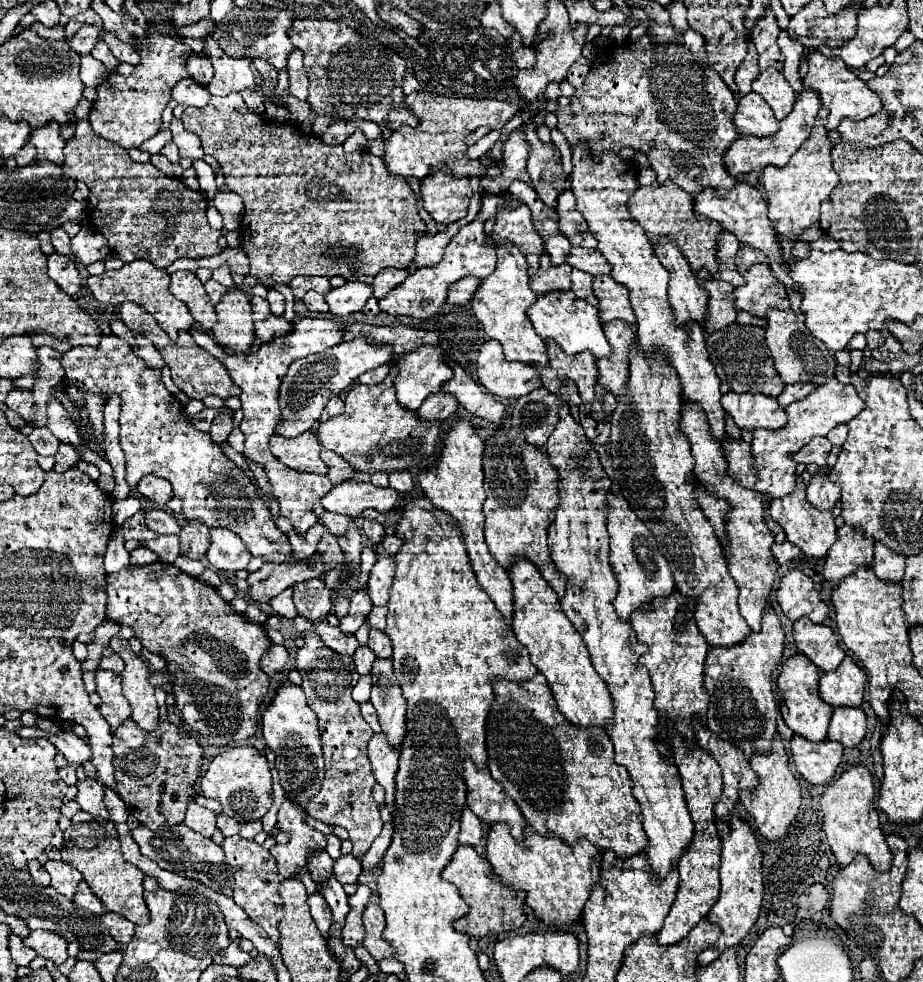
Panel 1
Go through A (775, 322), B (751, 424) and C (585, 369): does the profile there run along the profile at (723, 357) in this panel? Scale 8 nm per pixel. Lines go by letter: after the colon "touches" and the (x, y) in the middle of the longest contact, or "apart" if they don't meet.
A: touches (772, 358)
B: touches (753, 392)
C: apart

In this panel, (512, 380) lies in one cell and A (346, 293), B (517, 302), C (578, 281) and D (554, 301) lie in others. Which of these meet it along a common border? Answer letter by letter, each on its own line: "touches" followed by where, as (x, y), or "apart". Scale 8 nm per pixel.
A: apart
B: touches (504, 354)
C: apart
D: apart

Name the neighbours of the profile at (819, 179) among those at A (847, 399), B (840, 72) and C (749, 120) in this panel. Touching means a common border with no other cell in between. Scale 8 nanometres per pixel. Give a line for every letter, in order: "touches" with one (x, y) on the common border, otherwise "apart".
A: apart
B: touches (824, 124)
C: apart

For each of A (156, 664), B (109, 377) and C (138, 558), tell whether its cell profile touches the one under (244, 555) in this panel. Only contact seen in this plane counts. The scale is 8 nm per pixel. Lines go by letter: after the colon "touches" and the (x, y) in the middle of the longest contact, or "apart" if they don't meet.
A: apart
B: touches (236, 535)
C: apart

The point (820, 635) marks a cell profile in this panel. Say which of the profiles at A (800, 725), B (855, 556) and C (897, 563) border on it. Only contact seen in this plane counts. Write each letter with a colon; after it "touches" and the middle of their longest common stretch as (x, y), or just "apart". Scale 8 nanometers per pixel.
A: touches (811, 661)
B: apart
C: apart

